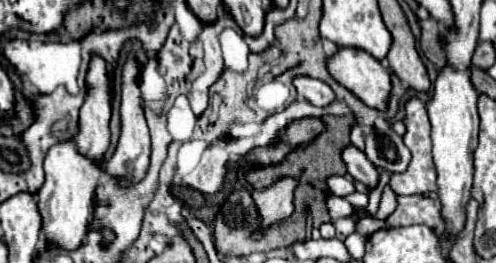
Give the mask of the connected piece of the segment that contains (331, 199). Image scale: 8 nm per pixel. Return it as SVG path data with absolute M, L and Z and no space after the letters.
M328 195L328 215L332 215L332 223L340 217L348 217L352 213L352 205L336 195Z

